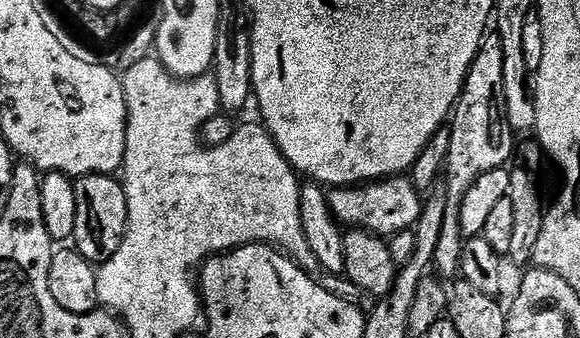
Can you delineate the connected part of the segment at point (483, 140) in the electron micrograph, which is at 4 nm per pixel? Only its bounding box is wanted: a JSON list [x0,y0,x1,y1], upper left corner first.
[434,34,514,277]

